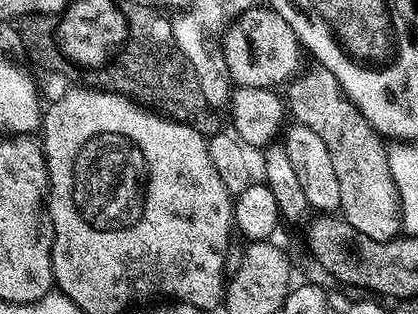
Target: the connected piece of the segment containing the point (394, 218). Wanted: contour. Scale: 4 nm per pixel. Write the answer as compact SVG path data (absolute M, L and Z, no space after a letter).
M312 64L309 70L301 69L287 83L287 90L286 106L291 117L293 114L296 117L293 119L299 125L310 128L310 132L315 132L330 152L330 161L334 164L334 173L338 176L338 188L342 191L340 210L343 218L351 226L358 228L358 232L366 232L366 236L370 236L370 240L389 242L391 238L401 237L400 197L398 188L394 184L394 176L390 172L389 147L386 145L385 139L366 120L366 116L362 116L362 112L358 112L356 105L349 98L341 95L338 80L334 80L334 76L325 66Z

